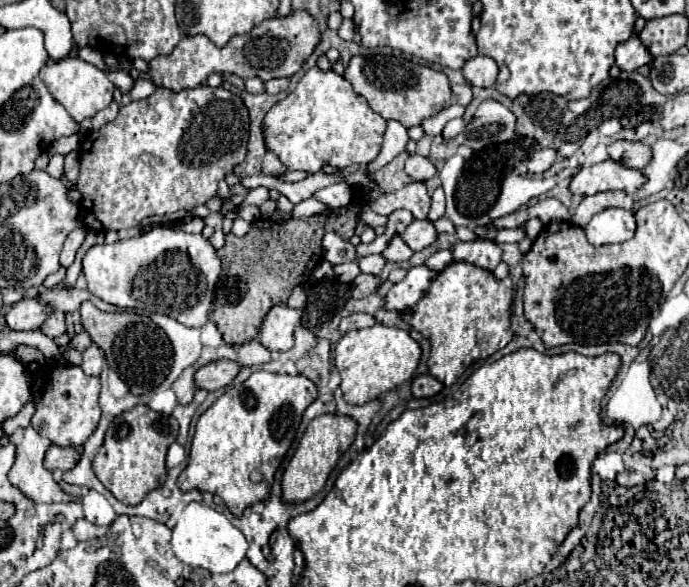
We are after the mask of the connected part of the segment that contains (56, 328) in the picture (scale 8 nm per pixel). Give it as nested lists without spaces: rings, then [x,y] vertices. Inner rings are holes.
[[[53,311],[53,313],[47,317],[47,321],[41,325],[41,331],[43,331],[47,337],[51,337],[51,339],[63,335],[63,333],[67,331],[63,311]]]

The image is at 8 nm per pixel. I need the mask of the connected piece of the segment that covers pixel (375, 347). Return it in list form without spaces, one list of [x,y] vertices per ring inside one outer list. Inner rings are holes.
[[[377,323],[367,329],[349,331],[335,347],[335,365],[341,373],[341,391],[347,403],[363,405],[371,399],[379,399],[383,393],[409,381],[419,365],[421,345],[399,327]]]

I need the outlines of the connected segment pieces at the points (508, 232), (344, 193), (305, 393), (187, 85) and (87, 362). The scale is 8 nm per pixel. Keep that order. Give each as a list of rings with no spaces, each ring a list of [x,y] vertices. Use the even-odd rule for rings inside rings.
[[[479,227],[479,229],[475,229],[475,233],[481,235],[481,237],[495,239],[497,243],[519,243],[525,237],[525,233],[521,229],[499,229],[499,231],[493,229],[493,231],[487,231],[487,229]]]
[[[337,183],[331,187],[323,187],[313,195],[317,201],[325,203],[327,207],[345,207],[351,201],[351,187],[347,183]]]
[[[253,373],[245,383],[223,393],[197,421],[189,463],[177,479],[181,491],[207,491],[219,495],[237,517],[247,507],[265,499],[275,471],[293,445],[303,411],[317,399],[317,387],[303,375]]]
[[[297,11],[287,17],[265,19],[249,33],[233,37],[225,47],[213,45],[205,35],[187,35],[169,55],[161,55],[149,61],[149,77],[157,87],[165,87],[175,93],[205,85],[207,77],[213,73],[235,73],[243,79],[261,77],[263,81],[273,77],[291,77],[303,67],[317,43],[317,21],[307,11]]]
[[[91,345],[89,349],[83,351],[81,369],[83,369],[87,375],[99,377],[101,371],[103,371],[103,363],[105,363],[105,355],[103,355],[103,351],[101,351],[97,345]]]

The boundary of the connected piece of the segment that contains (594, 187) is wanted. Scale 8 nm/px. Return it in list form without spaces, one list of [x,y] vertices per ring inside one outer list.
[[[607,159],[597,165],[581,167],[581,171],[573,177],[569,189],[575,195],[595,195],[599,191],[627,191],[627,195],[633,195],[647,177],[639,169],[623,167],[621,163]]]

